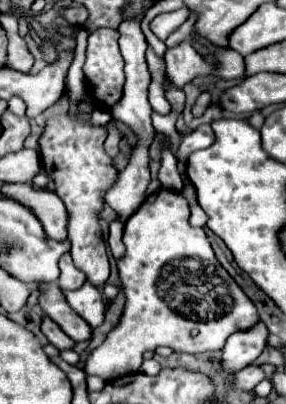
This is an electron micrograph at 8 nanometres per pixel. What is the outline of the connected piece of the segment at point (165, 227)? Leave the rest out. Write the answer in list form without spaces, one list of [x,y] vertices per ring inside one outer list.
[[[159,189],[151,193],[141,207],[127,219],[123,243],[125,255],[117,259],[121,287],[125,293],[125,309],[115,329],[107,335],[103,345],[89,353],[85,363],[87,375],[99,375],[101,379],[117,379],[121,375],[137,373],[145,351],[155,347],[171,347],[175,353],[213,353],[221,351],[227,337],[233,331],[247,331],[259,323],[259,315],[249,297],[219,265],[203,229],[189,225],[189,207],[181,193]]]

